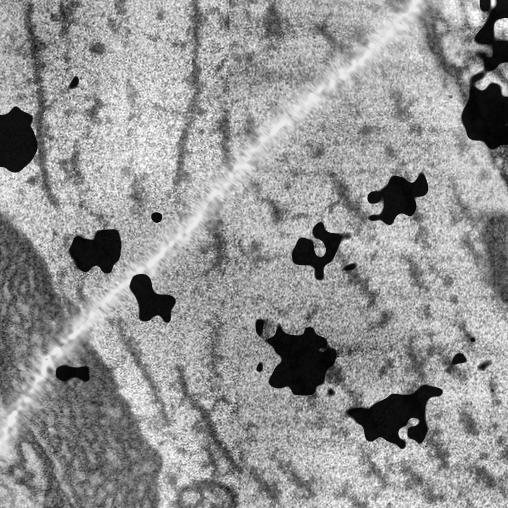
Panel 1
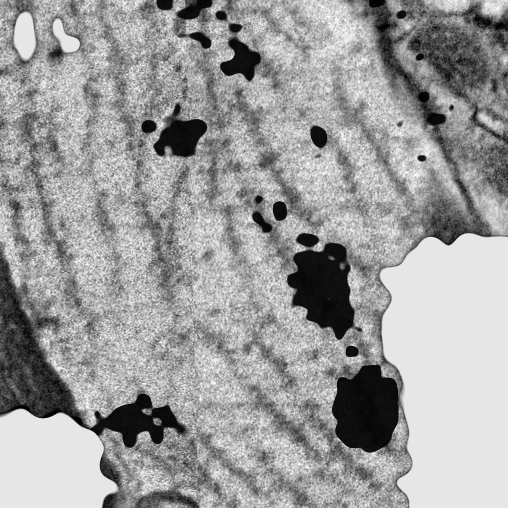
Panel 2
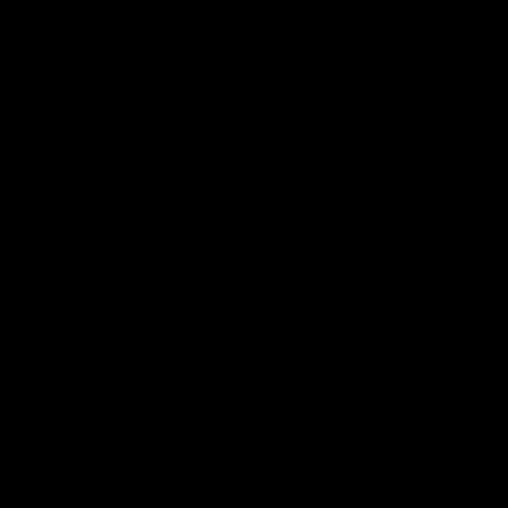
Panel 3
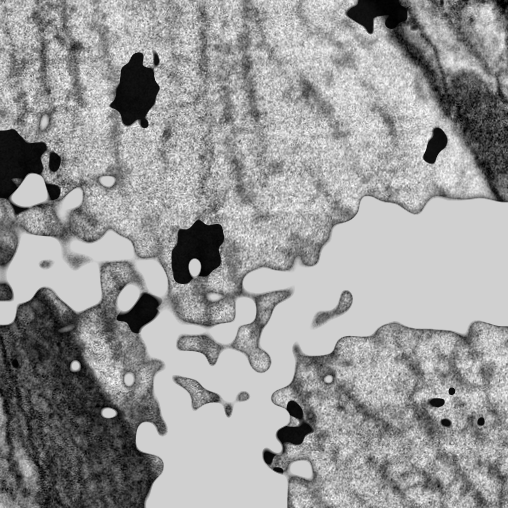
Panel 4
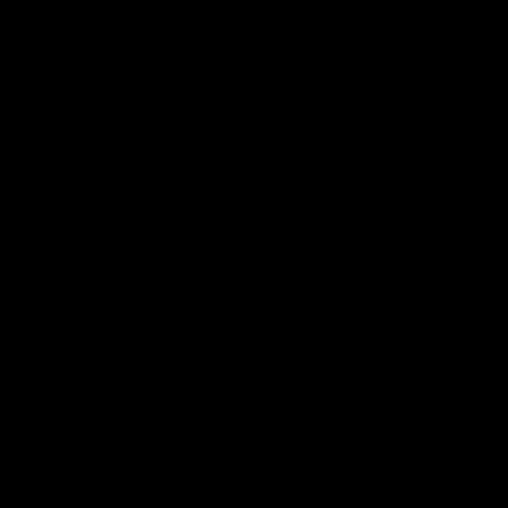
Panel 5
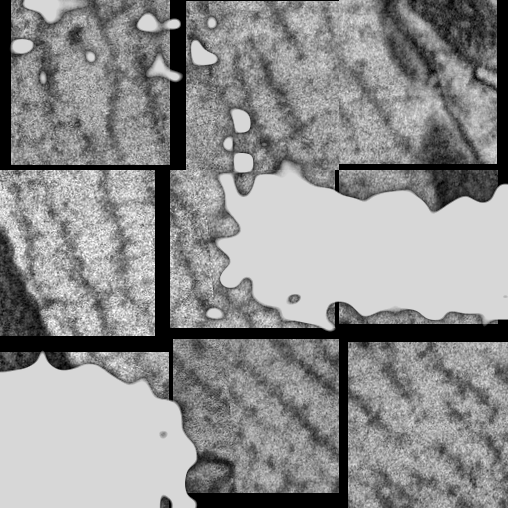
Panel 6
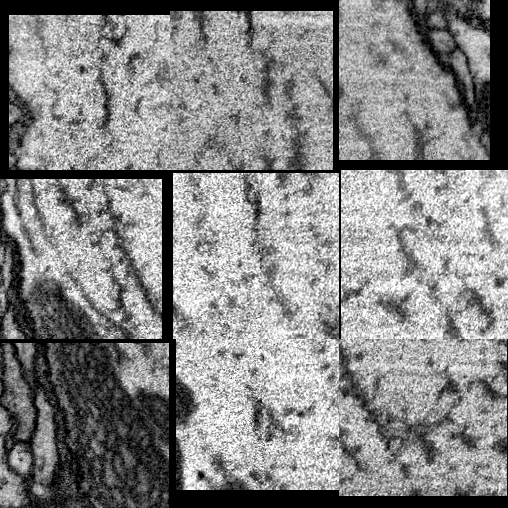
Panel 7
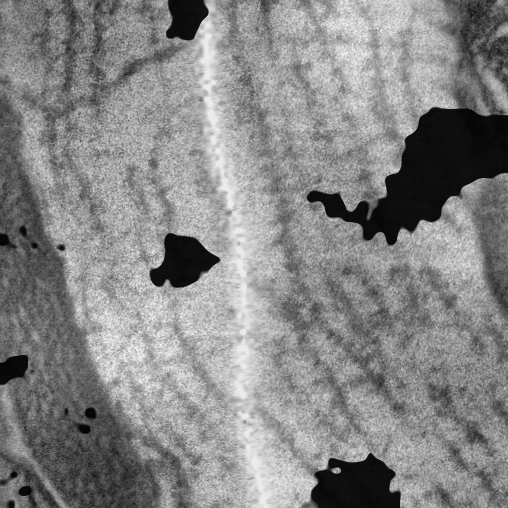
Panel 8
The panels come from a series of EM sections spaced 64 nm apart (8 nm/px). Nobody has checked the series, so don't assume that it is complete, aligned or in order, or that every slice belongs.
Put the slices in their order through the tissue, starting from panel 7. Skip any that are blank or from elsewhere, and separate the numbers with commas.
7, 4, 1, 2, 6, 8

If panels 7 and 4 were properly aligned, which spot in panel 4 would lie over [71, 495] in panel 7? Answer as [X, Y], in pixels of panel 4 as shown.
[51, 499]

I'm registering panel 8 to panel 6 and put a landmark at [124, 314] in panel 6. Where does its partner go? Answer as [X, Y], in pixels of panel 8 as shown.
[170, 349]

